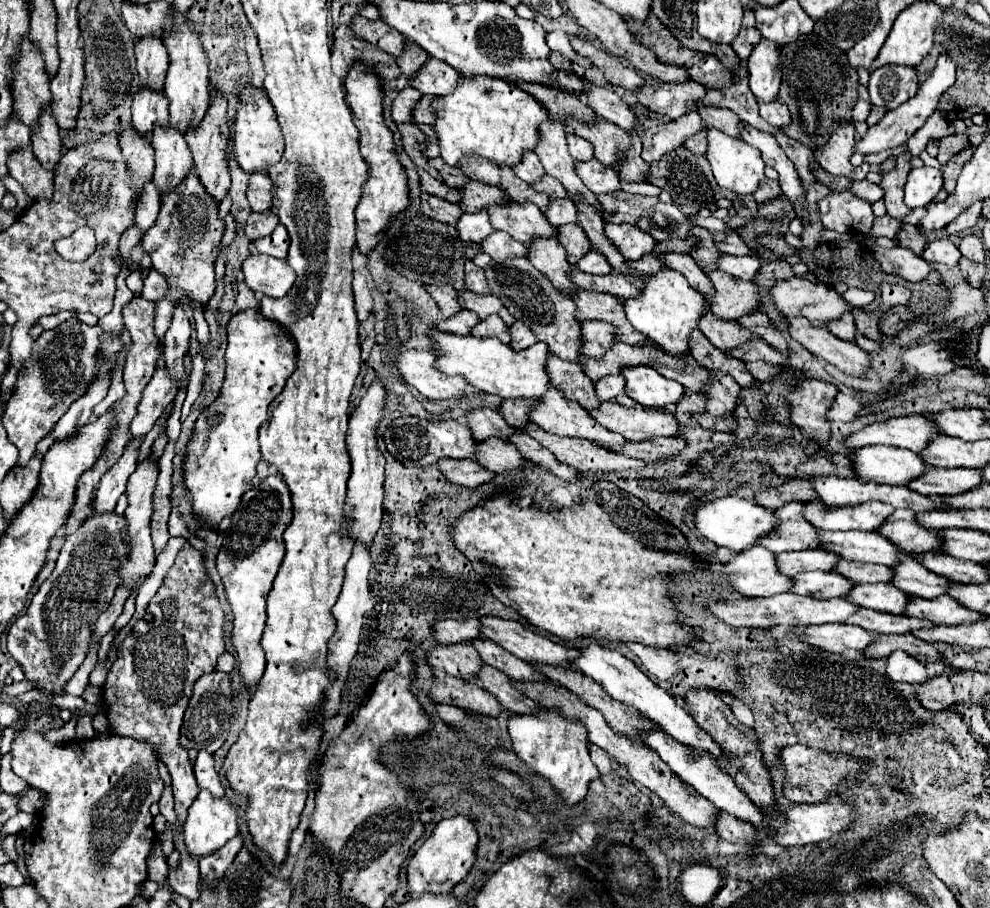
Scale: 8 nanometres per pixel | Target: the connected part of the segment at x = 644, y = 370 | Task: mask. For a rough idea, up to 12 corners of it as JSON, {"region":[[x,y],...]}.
{"region":[[649,366],[621,372],[627,396],[645,408],[665,408],[685,388]]}

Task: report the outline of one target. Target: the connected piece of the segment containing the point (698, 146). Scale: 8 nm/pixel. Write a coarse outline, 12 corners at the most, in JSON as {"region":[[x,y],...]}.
{"region":[[707,132],[689,138],[685,148],[693,154],[707,152]]}

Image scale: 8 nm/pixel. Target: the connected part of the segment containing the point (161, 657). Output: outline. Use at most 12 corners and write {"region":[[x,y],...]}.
{"region":[[185,544],[103,686],[111,732],[151,742],[179,824],[199,794],[179,730],[227,650]]}

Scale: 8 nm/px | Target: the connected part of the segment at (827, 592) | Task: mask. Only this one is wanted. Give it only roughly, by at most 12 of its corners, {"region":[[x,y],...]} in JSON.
{"region":[[835,570],[801,572],[791,592],[815,598],[847,596],[855,586]]}

